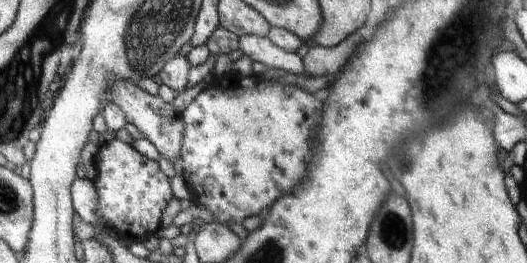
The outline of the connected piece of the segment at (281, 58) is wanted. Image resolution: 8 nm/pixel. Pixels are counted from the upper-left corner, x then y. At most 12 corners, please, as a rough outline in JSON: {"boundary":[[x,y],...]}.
{"boundary":[[244,35],[239,48],[253,62],[309,76],[302,58],[267,37]]}

